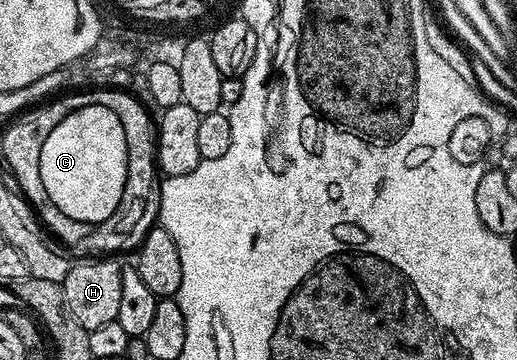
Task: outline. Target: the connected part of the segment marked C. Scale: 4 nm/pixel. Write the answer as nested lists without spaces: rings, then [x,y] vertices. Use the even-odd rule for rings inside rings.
[[[90,102],[84,104],[84,108],[76,107],[69,115],[59,118],[59,128],[51,132],[47,148],[42,148],[41,151],[43,173],[40,176],[49,198],[61,213],[94,226],[99,224],[99,216],[108,220],[121,202],[127,177],[127,143],[125,130],[121,130],[121,121],[118,120],[117,114],[113,114],[113,110]]]

